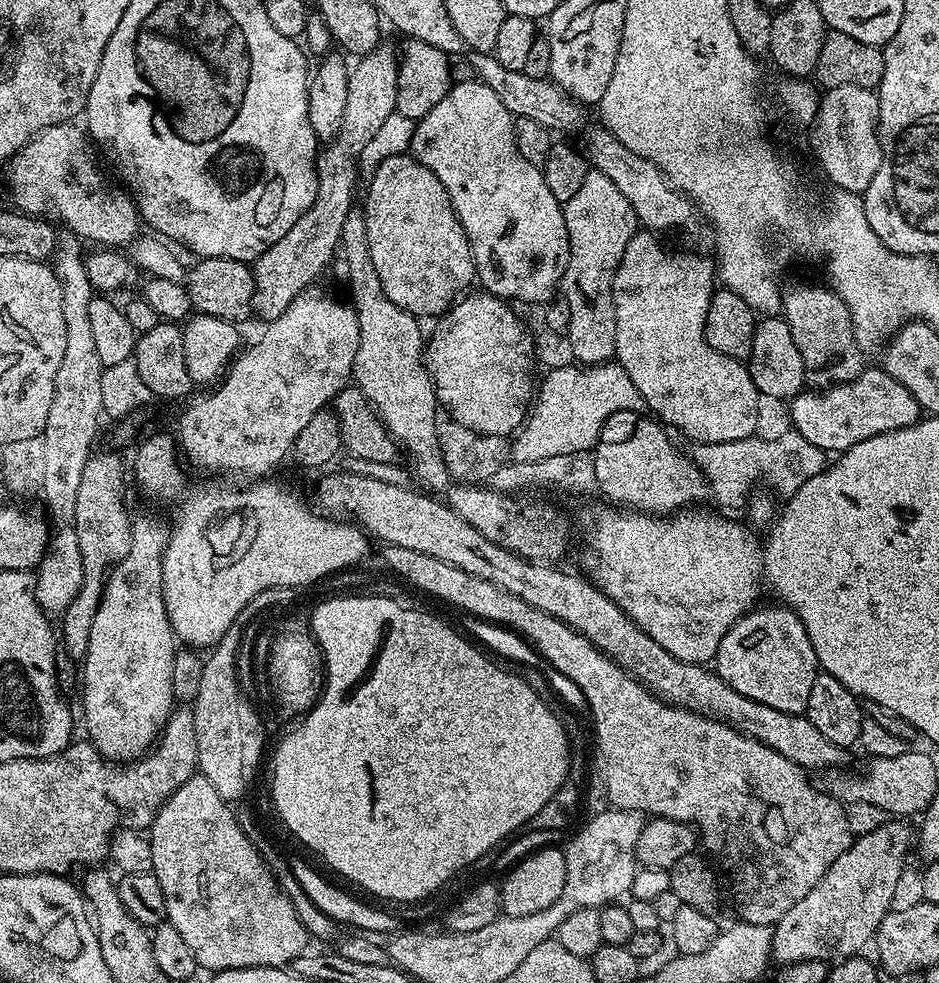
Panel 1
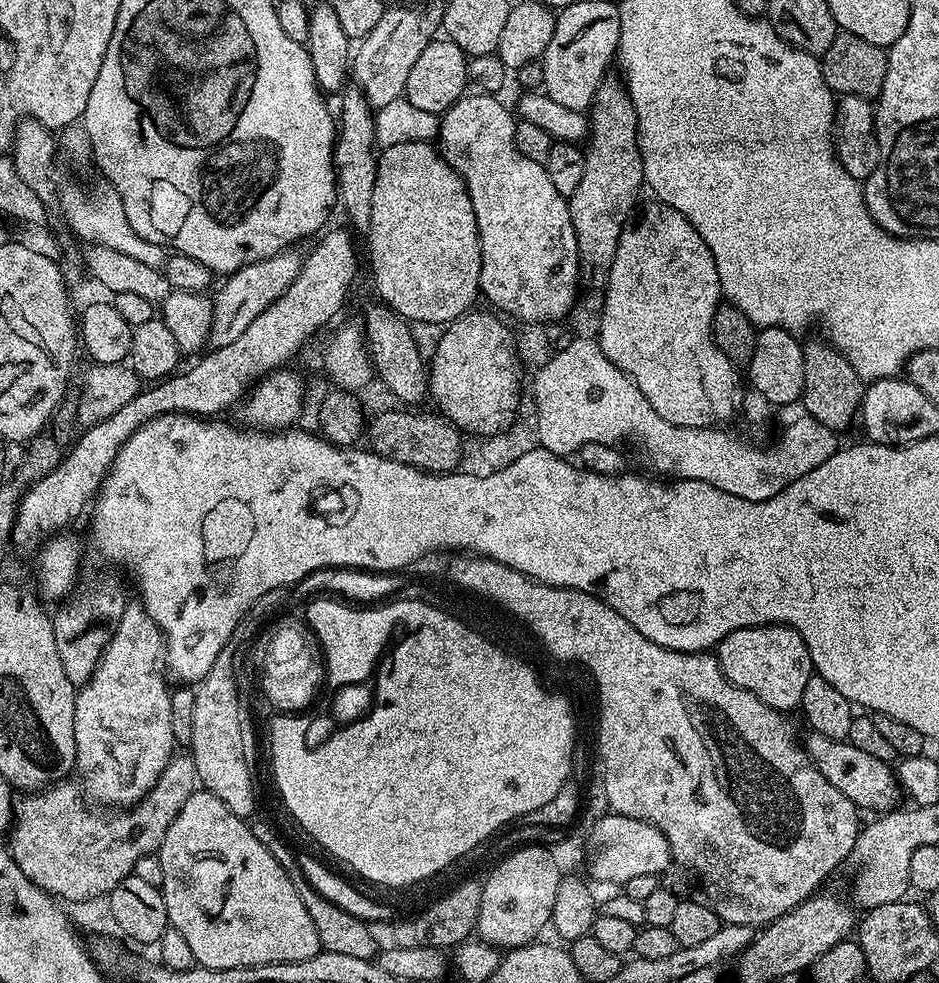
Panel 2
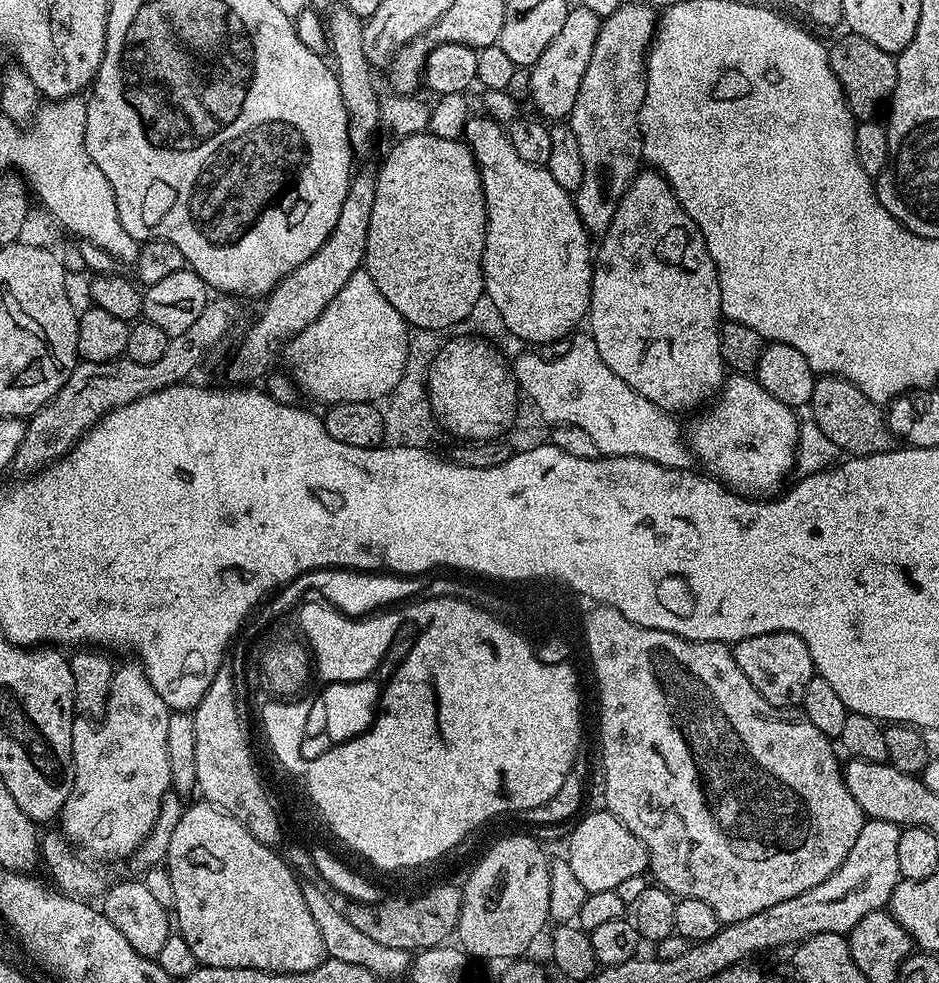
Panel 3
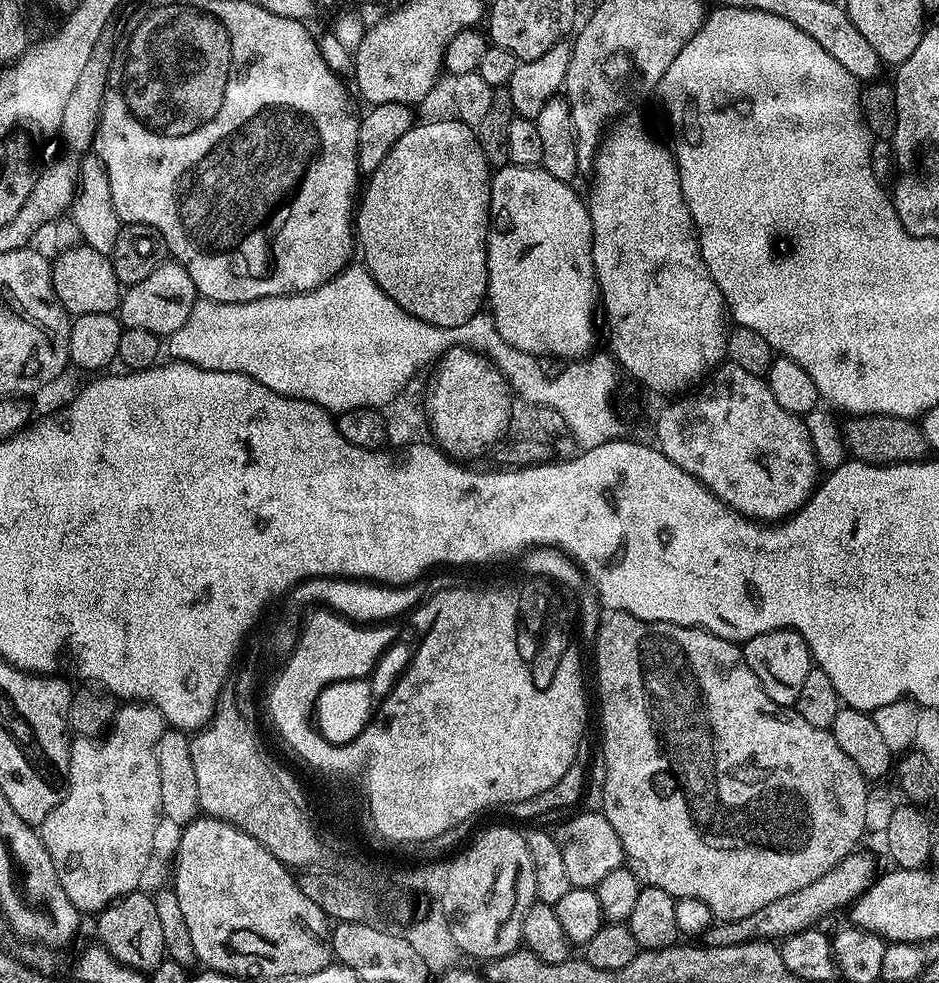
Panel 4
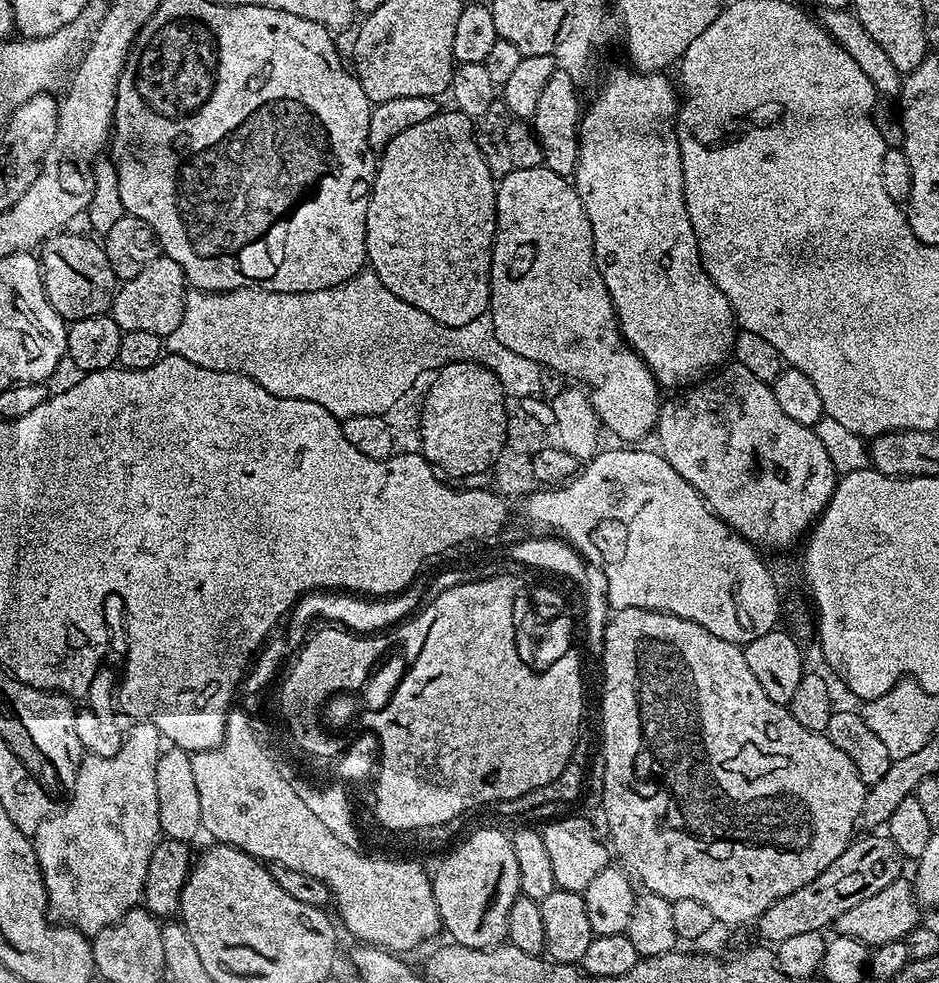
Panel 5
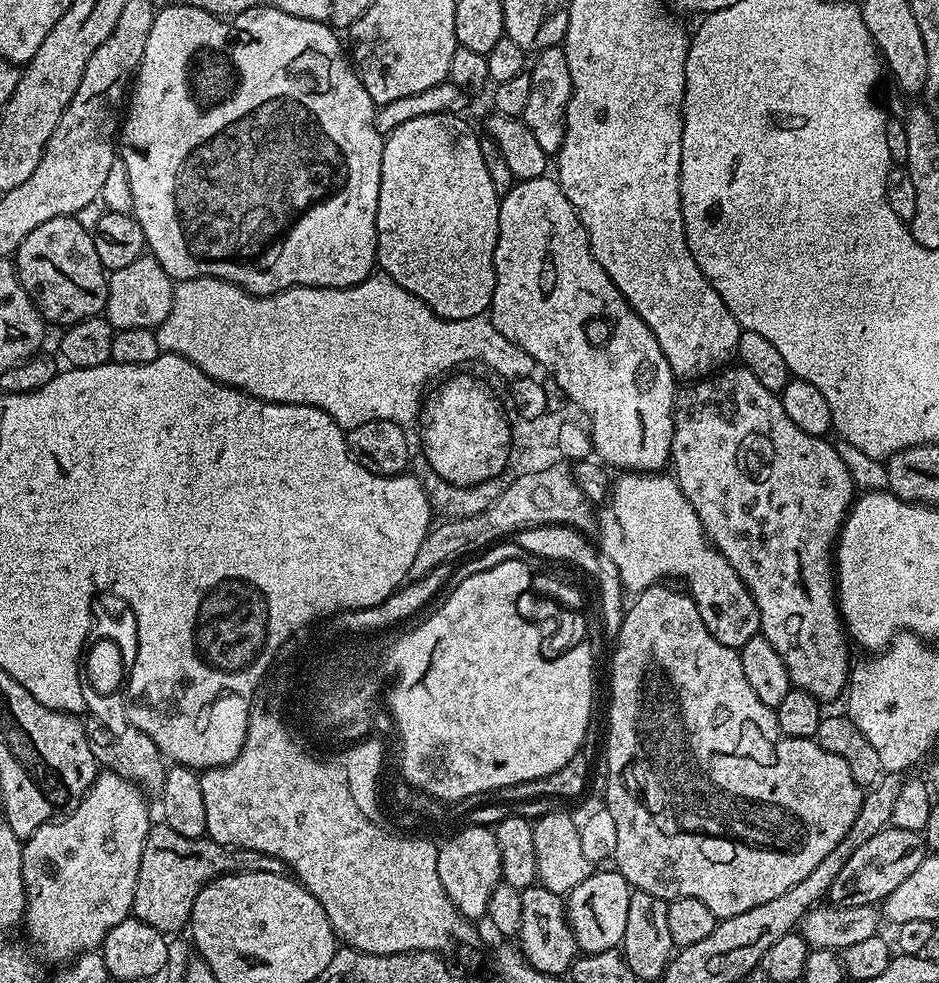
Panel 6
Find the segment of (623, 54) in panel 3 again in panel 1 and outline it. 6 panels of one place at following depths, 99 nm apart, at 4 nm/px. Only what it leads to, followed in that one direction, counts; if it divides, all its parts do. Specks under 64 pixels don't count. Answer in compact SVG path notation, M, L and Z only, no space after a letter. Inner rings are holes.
M590 170L586 174L578 194L574 198L563 201L566 234L571 251L567 288L570 320L566 337L569 349L573 351L573 361L581 365L607 364L616 355L616 319L614 318L614 274L622 262L622 254L626 254L626 246L630 246L630 238L638 231L638 221L630 202L626 202L626 194L614 186L614 182L606 174Z

